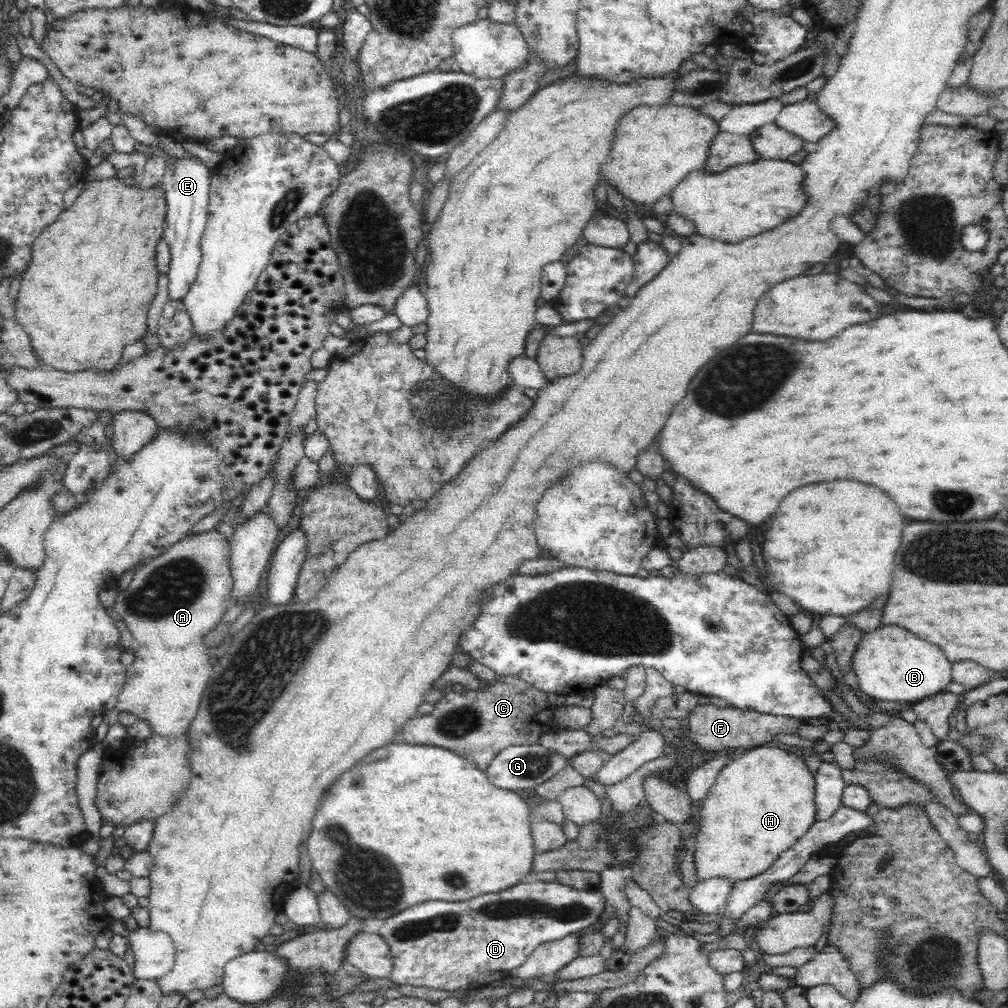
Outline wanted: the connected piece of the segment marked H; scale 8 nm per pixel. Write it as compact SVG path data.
M761 744L742 752L740 758L731 760L722 768L701 806L693 852L697 880L721 876L741 881L762 874L817 822L814 797L815 778L804 764L802 756L794 756L781 744Z

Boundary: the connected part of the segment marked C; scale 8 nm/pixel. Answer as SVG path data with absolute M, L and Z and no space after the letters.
M502 677L498 680L488 680L486 690L468 690L465 694L455 693L450 689L434 704L432 712L424 716L415 715L409 719L400 730L402 742L411 745L439 746L450 749L462 758L471 760L480 770L485 771L492 759L507 746L539 744L540 737L550 731L559 730L555 723L555 710L548 702L546 693L536 690L526 682L516 677Z

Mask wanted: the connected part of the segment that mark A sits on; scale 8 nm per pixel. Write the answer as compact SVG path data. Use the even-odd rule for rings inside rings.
M215 528L188 534L168 547L164 554L142 564L128 588L116 596L113 610L120 616L120 621L126 624L126 629L132 633L137 645L134 662L125 666L125 684L115 709L132 713L140 721L146 721L152 735L166 738L186 735L196 718L213 669L211 656L208 655L209 648L202 643L202 638L209 630L217 627L226 610L233 604L230 599L233 586L230 556L229 542Z

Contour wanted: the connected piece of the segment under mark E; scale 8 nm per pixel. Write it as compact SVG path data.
M166 156L162 187L167 203L166 222L168 222L168 228L163 232L163 237L171 252L167 274L170 301L182 300L197 275L201 261L201 236L208 213L210 175L211 168L206 167L198 157Z

